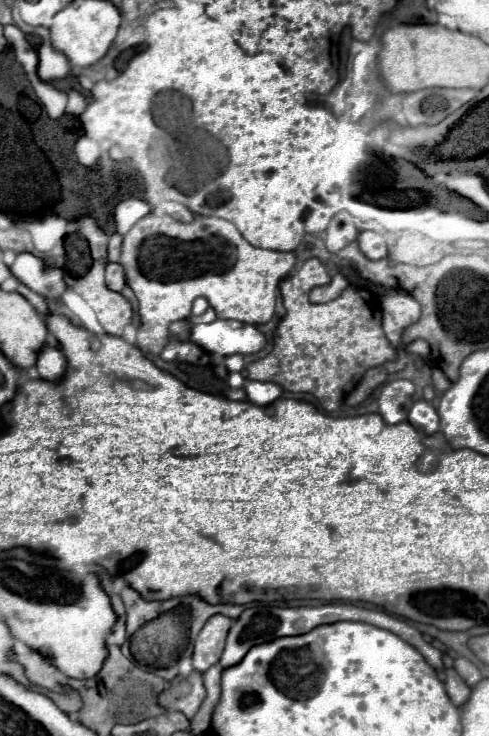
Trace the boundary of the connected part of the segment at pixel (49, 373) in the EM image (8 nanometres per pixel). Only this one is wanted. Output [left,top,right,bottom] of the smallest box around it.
[36,343,66,379]

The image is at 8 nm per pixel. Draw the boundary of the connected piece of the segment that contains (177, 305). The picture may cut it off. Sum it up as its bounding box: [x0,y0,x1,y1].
[120,215,296,355]

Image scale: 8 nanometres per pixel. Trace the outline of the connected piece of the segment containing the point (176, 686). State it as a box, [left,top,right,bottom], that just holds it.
[158,671,206,719]

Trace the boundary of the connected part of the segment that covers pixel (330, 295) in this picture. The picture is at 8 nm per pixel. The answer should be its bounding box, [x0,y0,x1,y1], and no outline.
[310,283,338,303]

